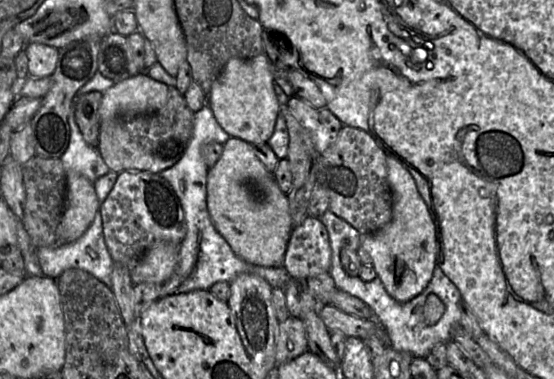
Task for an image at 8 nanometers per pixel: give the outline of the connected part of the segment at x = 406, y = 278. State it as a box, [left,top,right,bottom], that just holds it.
[360,152,439,302]

